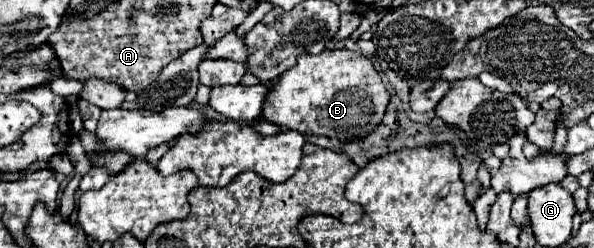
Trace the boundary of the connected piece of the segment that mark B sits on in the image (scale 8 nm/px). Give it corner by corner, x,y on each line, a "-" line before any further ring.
325,49
321,55
301,55
297,65
271,85
263,117
281,129
349,141
369,135
381,123
387,103
389,91
367,57
355,51

